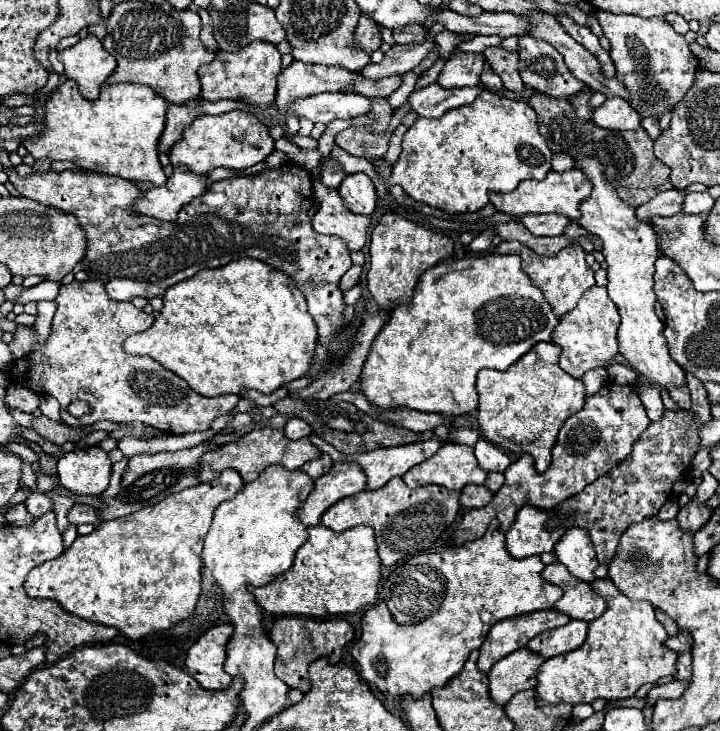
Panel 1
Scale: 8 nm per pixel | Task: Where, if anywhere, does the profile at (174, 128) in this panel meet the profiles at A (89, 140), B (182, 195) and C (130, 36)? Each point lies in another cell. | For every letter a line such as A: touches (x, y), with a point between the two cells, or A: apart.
A: touches (163, 129)
B: apart
C: touches (185, 102)

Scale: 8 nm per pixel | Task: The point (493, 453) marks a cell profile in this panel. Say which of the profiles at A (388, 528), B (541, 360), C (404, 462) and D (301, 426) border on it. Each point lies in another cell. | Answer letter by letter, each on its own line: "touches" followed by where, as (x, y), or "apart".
A: apart
B: touches (494, 444)
C: apart
D: apart

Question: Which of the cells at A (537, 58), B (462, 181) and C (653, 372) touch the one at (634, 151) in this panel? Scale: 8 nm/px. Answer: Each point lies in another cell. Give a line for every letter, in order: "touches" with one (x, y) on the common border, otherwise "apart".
A: touches (549, 96)
B: touches (538, 128)
C: touches (607, 180)

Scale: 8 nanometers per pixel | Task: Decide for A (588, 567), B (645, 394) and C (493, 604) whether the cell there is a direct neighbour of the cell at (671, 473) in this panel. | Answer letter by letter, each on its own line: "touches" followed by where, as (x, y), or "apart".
A: touches (565, 532)
B: touches (659, 418)
C: touches (514, 556)

